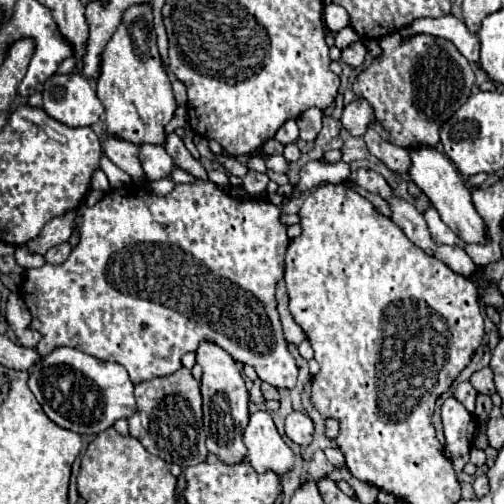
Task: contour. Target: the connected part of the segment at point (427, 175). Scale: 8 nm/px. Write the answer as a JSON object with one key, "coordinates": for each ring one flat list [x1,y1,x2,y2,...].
{"coordinates":[[414,147,410,149,410,179,424,191,424,195,432,201,436,211,440,213,442,221,464,241,468,243,484,243,486,241,486,227,482,217,476,213,470,197,470,189,466,189,458,169,454,163,434,147]]}

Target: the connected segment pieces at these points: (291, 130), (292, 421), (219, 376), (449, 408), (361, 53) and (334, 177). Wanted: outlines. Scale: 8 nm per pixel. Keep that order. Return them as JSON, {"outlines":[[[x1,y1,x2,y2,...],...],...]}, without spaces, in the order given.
{"outlines":[[[294,119,286,121,286,123,278,129,278,133,274,135,274,139,280,141,280,143,284,143,284,145,294,143,294,141,298,139,298,127,296,127,296,121,294,121]],[[292,411,288,417,286,417,286,435,306,447,312,443,312,435,314,435,314,425,312,425,312,419,300,411]],[[202,341,196,351,196,363,202,367,202,399,204,399,204,431,206,431,206,447,210,453,216,453,220,461,228,461,228,465,236,465,236,461,244,461,246,447,242,443,244,429,248,425,248,391,236,361,216,343]],[[448,397,442,405,442,425,446,435,446,455,450,459,460,457,470,451,472,439,476,433,476,419,466,411,466,407,454,399]],[[362,41,358,43,352,43,350,47,346,47,342,51,342,63,348,63,350,67,360,67,366,59,366,47]],[[322,159,308,161,300,169,300,181,294,187,290,199,296,199,304,191,308,191,312,187,318,187,322,183,342,183,342,181,348,181,350,173,352,173,352,169,344,161,338,161,338,163,328,163,328,161,322,161]]]}

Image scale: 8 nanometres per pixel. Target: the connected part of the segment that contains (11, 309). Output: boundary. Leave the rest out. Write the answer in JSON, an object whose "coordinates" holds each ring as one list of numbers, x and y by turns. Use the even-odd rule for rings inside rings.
{"coordinates":[[10,293,10,297,8,297,6,321,24,347,36,347,40,343,40,331,38,331,38,335,34,335,34,331,30,329,32,315,28,313,28,309,18,293]]}

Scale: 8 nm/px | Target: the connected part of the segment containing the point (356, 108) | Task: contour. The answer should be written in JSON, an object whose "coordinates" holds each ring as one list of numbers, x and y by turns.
{"coordinates":[[356,99,352,103,348,103,342,111,340,123,344,129,348,129,354,137,362,137,362,133,366,131,368,123,372,117,372,107,368,101,364,99]]}

